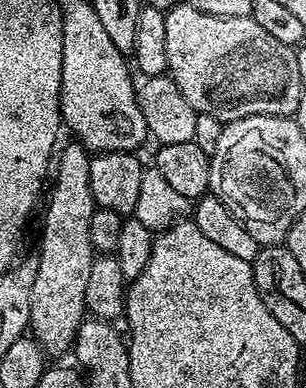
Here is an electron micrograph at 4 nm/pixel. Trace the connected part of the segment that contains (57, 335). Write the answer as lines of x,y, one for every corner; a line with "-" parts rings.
68,141
64,149
62,146
58,150
53,161
53,180
49,185
51,198
43,213
37,275
33,279
29,329
47,355
63,353
66,349
68,352
74,346
75,332
87,313
85,287
89,284
89,267
97,256
97,250
92,247
89,239
89,222
93,220
97,208
93,191
89,191
89,163
92,154
78,141

